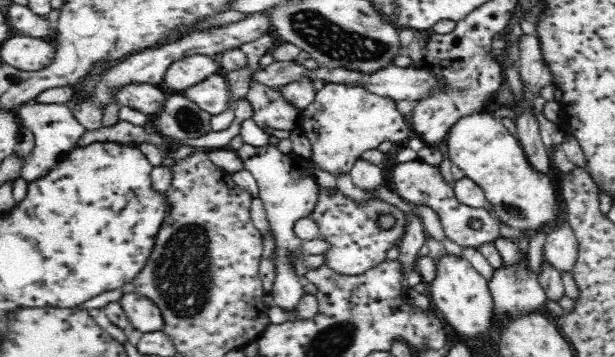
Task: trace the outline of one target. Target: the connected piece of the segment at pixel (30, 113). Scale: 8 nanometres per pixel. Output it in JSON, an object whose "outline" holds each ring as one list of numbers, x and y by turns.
{"outline":[[34,101,21,104,17,109,18,118,23,127,35,135,35,147,32,153,24,160,21,177,28,182,42,179,60,160,64,159,73,149,79,147,81,137,87,130,77,123,69,105,50,103,42,104]]}

